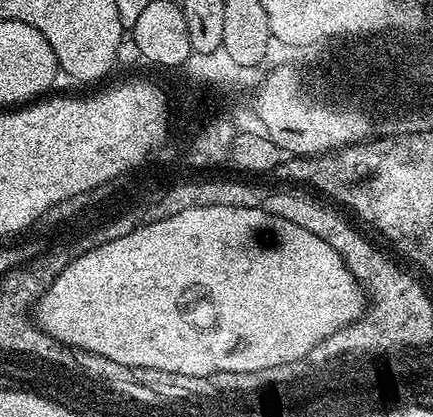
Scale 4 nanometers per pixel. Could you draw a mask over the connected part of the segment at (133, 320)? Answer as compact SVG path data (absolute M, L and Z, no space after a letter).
M204 205L184 209L167 219L154 219L149 222L143 222L127 236L77 256L59 273L56 281L52 281L45 297L36 308L36 318L53 339L59 339L67 348L107 358L125 369L147 367L152 373L162 372L166 367L259 367L261 363L291 359L292 353L306 351L309 343L331 338L338 326L356 323L363 317L364 308L368 303L363 284L347 269L342 255L336 253L336 249L332 249L328 241L320 241L320 237L308 233L308 229L300 229L300 225L292 225L292 221L284 221L262 207Z

